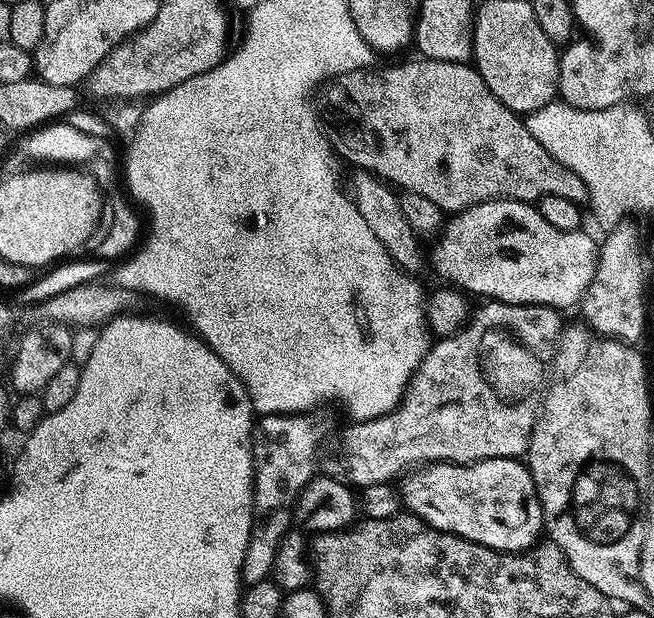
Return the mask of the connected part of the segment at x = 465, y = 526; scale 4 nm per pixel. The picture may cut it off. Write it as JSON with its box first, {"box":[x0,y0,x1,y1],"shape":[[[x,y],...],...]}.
{"box":[398,456,544,552],"shape":[[[511,456],[476,460],[473,464],[428,462],[409,471],[400,482],[398,495],[403,507],[411,515],[443,532],[478,542],[482,546],[490,546],[496,552],[525,551],[537,543],[544,532],[544,515],[534,478],[528,472],[527,463]]]}

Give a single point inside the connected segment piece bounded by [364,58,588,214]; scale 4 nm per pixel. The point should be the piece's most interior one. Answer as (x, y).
(451, 141)

